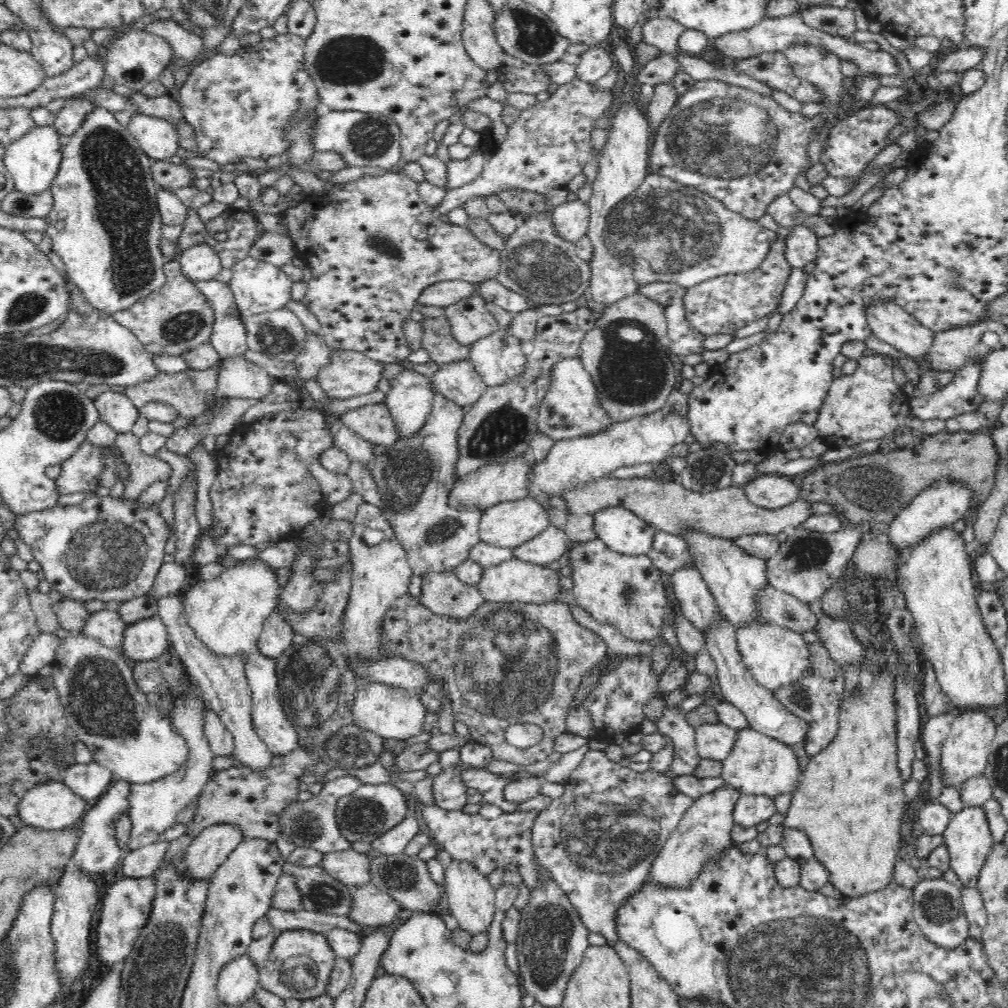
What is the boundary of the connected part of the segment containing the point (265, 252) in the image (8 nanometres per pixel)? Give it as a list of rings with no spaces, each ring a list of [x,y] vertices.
[[[264,232],[249,253],[250,258],[278,267],[292,263],[295,256],[295,247],[290,238],[286,235],[270,232]]]

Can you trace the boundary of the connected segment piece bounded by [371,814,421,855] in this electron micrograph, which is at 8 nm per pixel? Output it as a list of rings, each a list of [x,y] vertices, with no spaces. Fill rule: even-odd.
[[[410,814],[400,824],[396,824],[386,834],[371,842],[371,848],[380,851],[384,855],[403,854],[406,844],[420,832],[418,822]]]

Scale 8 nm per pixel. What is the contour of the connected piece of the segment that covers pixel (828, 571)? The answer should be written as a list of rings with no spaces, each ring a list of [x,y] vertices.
[[[851,523],[834,532],[814,532],[798,527],[780,544],[778,552],[766,560],[769,584],[804,603],[822,598],[833,584],[838,584],[859,542],[869,535],[868,530],[864,524]]]

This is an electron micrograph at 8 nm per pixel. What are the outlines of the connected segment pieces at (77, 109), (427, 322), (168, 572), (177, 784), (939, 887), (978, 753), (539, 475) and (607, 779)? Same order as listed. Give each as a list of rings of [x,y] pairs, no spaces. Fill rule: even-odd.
[[[70,97],[64,104],[64,108],[60,112],[54,113],[54,127],[62,136],[62,139],[67,139],[76,134],[80,130],[80,126],[84,124],[86,116],[97,108],[94,101],[90,99],[82,99],[82,97]]]
[[[445,315],[436,319],[418,317],[418,320],[424,327],[420,347],[429,352],[432,362],[444,366],[469,358],[470,347],[460,344],[452,336],[450,322]]]
[[[176,562],[163,563],[148,596],[158,600],[172,593],[183,592],[193,576],[193,570],[191,566],[178,565]]]
[[[186,676],[184,690],[183,698],[176,702],[176,709],[168,718],[170,718],[173,728],[185,737],[186,745],[188,745],[188,762],[180,770],[176,770],[174,774],[168,774],[156,782],[131,784],[132,788],[130,788],[130,796],[128,796],[131,831],[124,855],[132,850],[138,850],[142,846],[160,841],[166,829],[176,823],[178,812],[198,799],[204,791],[206,783],[210,780],[210,769],[215,754],[206,741],[204,733],[207,704],[204,702],[200,687],[198,687],[198,681],[188,680],[188,676]]]
[[[944,877],[937,879],[921,879],[913,890],[913,917],[921,928],[921,932],[940,948],[950,950],[958,948],[969,940],[969,922],[963,907],[962,888],[946,881]]]
[[[964,710],[954,720],[950,735],[941,752],[941,770],[946,787],[961,787],[972,776],[984,775],[991,752],[991,744],[997,734],[997,725],[984,710]]]
[[[677,387],[668,396],[664,408],[654,414],[630,418],[626,422],[614,422],[606,430],[592,436],[555,441],[546,458],[542,462],[532,464],[527,484],[528,497],[544,508],[550,508],[548,496],[562,498],[566,490],[608,477],[608,474],[616,469],[647,463],[658,464],[669,460],[672,448],[690,436],[688,408],[689,395]]]
[[[588,749],[588,752],[586,752],[584,758],[582,758],[582,762],[580,762],[580,766],[572,772],[570,779],[564,783],[564,786],[565,793],[558,800],[554,800],[545,810],[541,810],[534,819],[531,839],[535,852],[535,859],[541,868],[549,873],[551,879],[558,883],[558,886],[564,891],[569,901],[576,907],[582,924],[587,926],[590,932],[602,935],[602,937],[606,939],[607,945],[612,947],[614,944],[621,941],[616,930],[616,916],[618,916],[618,910],[642,888],[644,882],[647,882],[646,877],[649,875],[652,863],[658,856],[658,852],[660,852],[670,834],[676,830],[684,813],[694,805],[695,801],[690,798],[690,796],[679,792],[675,788],[671,774],[661,775],[660,773],[650,770],[641,773],[636,772],[630,769],[629,766],[624,767],[621,766],[620,763],[614,762],[607,756],[606,751],[598,749]]]

